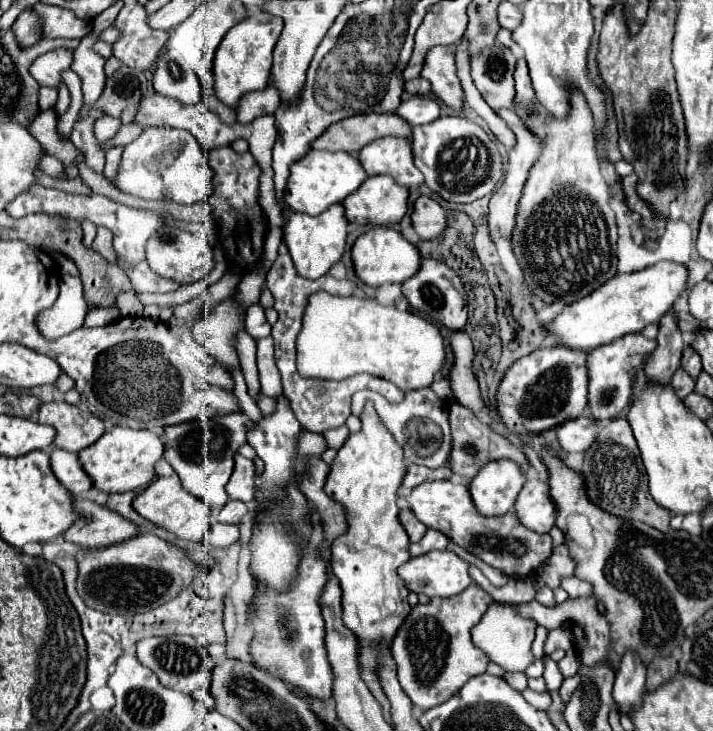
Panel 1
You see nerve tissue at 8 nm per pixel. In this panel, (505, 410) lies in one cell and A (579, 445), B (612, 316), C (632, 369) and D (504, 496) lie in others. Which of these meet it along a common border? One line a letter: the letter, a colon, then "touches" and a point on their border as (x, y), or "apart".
A: touches (570, 420)
B: touches (572, 348)
C: touches (588, 382)
D: apart

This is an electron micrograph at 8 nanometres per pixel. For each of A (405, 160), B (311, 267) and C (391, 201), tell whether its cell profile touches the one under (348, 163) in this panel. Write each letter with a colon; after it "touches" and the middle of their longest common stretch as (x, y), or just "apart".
A: touches (362, 165)
B: touches (318, 213)
C: touches (356, 189)

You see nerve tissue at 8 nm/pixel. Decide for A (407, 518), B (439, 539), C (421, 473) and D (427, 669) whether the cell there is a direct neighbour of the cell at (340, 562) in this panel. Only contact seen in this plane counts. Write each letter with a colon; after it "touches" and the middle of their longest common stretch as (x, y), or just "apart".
A: touches (401, 523)
B: touches (409, 550)
C: touches (401, 483)
D: touches (399, 626)

